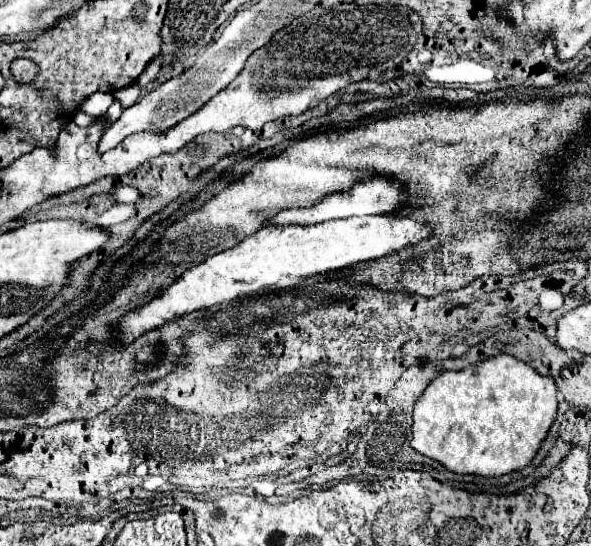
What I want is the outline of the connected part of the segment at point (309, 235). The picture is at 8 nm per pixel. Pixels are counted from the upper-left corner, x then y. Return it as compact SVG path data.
M350 217L336 221L322 221L314 225L278 225L264 227L250 235L242 243L208 257L204 263L188 269L172 287L162 291L160 297L124 315L120 333L124 343L130 345L142 333L160 327L164 321L172 321L180 315L192 313L202 307L214 307L230 303L244 295L256 295L268 289L284 289L300 283L310 275L322 275L350 267L354 263L378 259L396 253L404 247L416 245L428 233L432 225L424 225L410 219L388 217Z

